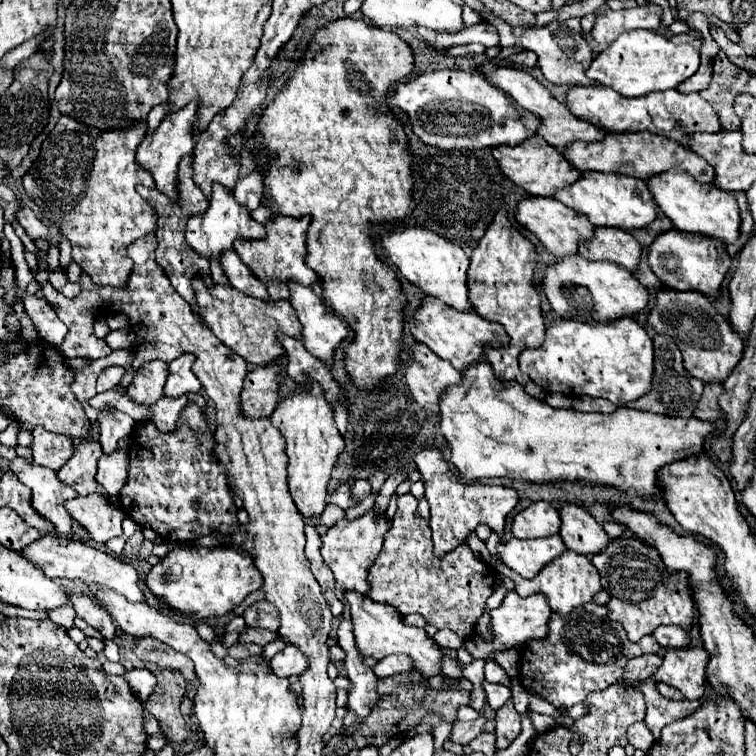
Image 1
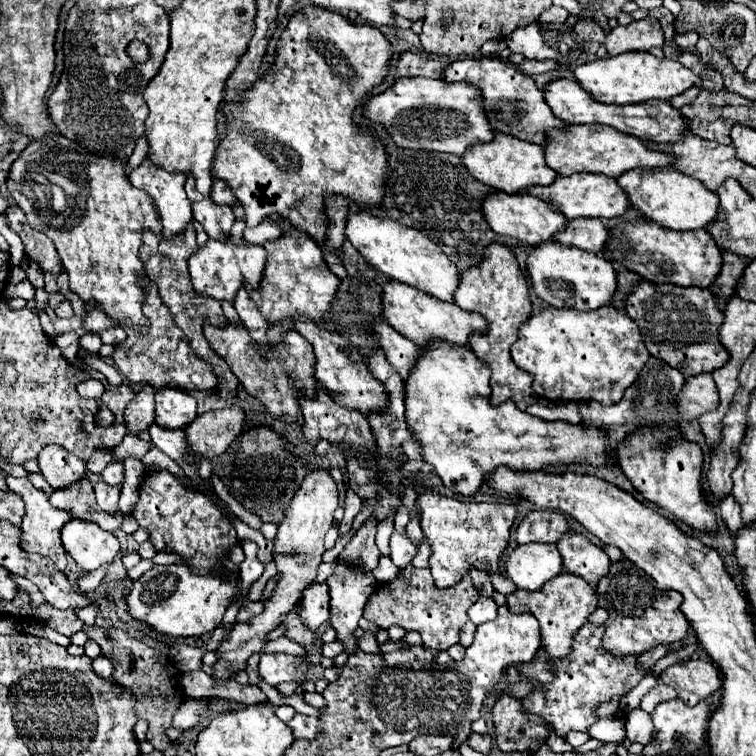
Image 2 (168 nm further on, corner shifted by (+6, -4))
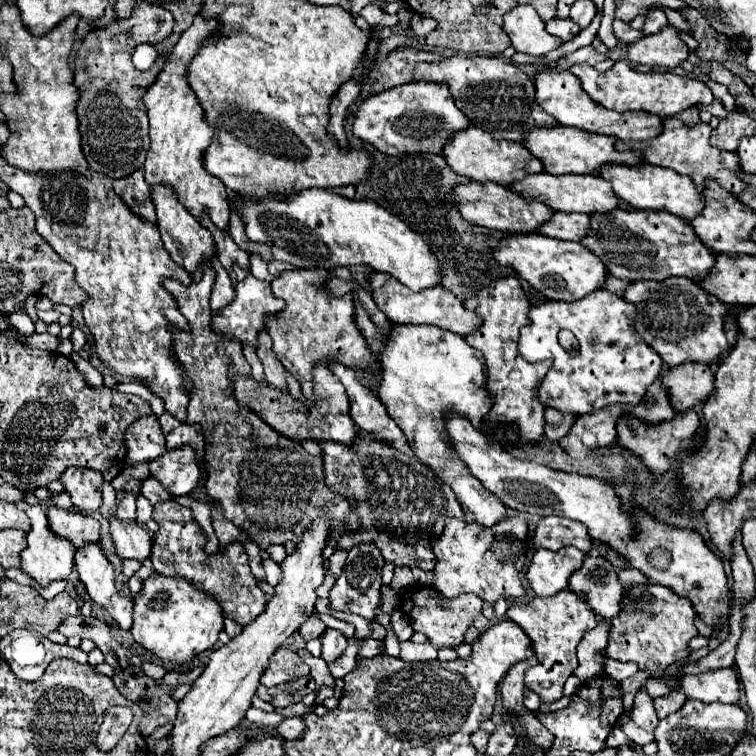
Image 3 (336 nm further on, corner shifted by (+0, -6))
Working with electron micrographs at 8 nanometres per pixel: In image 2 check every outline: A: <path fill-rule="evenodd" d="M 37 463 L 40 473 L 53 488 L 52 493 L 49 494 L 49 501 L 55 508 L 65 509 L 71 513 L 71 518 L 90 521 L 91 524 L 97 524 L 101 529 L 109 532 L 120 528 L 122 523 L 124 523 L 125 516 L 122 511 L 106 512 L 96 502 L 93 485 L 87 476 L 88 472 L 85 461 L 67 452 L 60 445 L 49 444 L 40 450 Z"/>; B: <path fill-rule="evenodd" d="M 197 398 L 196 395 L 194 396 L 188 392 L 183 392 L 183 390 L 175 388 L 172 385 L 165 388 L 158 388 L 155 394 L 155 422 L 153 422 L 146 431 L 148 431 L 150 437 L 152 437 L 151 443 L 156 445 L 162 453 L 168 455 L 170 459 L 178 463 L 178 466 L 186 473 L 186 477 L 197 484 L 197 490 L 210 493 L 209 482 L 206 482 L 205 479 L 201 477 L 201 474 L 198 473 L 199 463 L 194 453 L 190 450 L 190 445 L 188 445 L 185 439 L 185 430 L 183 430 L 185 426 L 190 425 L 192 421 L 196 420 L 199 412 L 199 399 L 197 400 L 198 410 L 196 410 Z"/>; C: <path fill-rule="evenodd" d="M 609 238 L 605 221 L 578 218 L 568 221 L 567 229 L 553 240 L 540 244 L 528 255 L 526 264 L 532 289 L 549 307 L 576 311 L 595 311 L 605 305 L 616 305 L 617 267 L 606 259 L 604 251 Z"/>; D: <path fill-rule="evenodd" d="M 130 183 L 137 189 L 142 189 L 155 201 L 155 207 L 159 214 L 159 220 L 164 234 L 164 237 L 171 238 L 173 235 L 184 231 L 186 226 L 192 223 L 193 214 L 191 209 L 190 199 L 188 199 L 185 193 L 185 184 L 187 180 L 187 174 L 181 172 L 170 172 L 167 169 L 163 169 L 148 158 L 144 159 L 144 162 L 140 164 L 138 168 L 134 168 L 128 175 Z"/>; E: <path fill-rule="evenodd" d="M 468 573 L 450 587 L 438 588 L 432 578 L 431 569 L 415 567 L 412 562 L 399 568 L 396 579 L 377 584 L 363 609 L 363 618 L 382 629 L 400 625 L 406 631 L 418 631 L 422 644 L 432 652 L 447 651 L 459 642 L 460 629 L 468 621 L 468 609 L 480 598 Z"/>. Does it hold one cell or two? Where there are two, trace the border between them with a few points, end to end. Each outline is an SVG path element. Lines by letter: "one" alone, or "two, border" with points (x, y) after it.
A: two, border (86, 475), (74, 483), (53, 489)
B: two, border (155, 422), (167, 429), (182, 430)
C: two, border (552, 240), (577, 248), (602, 256)
D: one
E: one

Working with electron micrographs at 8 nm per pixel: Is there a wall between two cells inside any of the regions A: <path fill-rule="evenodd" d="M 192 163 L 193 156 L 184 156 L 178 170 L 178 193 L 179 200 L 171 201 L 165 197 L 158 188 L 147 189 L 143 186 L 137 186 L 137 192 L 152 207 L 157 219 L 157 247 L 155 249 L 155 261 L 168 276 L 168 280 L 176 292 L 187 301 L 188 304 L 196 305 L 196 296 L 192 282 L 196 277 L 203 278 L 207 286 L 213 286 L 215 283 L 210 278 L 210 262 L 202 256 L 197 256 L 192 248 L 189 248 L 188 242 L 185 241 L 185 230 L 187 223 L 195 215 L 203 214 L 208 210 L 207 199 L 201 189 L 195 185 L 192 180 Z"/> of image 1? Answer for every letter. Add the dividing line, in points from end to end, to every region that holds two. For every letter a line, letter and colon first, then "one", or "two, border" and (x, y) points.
A: one

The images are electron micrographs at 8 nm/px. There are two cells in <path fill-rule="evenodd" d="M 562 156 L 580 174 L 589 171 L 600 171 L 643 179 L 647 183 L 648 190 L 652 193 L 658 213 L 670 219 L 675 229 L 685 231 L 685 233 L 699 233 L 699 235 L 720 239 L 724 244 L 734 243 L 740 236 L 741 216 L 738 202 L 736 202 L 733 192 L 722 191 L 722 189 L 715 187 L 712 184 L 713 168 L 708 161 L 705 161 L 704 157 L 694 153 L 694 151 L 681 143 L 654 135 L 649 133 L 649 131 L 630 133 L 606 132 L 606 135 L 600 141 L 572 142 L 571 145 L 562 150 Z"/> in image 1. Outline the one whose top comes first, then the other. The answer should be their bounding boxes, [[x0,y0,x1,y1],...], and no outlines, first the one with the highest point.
[[562,131,713,184],[646,170,741,244]]

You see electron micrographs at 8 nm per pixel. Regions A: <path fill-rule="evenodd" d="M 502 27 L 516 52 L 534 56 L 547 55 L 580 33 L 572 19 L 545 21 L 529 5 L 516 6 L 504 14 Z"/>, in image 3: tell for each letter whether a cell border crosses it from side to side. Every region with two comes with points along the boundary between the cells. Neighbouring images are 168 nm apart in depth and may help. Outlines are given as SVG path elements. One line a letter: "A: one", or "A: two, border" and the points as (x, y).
A: two, border (546, 21), (544, 23), (545, 28), (562, 42)

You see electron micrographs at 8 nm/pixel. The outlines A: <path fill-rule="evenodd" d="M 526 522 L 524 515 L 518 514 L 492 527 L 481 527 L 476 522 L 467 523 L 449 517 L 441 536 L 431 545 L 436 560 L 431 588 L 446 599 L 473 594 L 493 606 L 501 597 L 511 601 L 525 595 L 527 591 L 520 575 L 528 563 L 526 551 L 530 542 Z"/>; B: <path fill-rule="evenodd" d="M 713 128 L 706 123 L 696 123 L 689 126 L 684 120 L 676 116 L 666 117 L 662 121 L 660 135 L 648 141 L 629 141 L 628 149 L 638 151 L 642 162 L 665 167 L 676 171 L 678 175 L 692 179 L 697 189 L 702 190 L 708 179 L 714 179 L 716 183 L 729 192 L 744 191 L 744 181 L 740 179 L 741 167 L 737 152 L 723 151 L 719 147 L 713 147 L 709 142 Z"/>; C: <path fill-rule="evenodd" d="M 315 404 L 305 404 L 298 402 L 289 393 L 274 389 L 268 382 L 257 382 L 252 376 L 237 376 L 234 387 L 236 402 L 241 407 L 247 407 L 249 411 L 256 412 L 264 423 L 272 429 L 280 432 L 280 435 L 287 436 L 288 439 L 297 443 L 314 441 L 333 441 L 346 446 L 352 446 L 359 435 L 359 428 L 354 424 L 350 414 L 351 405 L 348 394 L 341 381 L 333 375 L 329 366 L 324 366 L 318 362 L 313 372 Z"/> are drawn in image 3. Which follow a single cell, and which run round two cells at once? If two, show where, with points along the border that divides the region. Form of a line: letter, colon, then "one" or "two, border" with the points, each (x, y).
A: one
B: one
C: one

